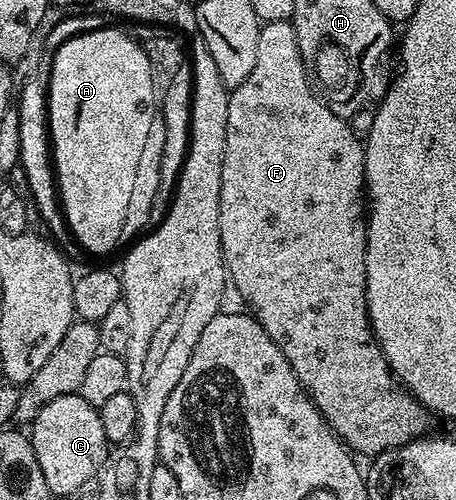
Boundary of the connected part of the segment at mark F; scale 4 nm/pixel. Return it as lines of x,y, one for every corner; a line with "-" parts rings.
271,20
262,23
261,33
259,34
259,50
255,54
255,70
251,70
251,74
247,74
247,82
240,84
238,88
232,89
229,98
229,109
227,110
227,146
223,154
223,178
221,179
221,189
219,190
219,238
221,239
221,253
225,259
225,270
227,273
227,280
230,285
237,287
239,295
245,299
244,307
253,315
259,322
259,326
263,326
263,330
267,330
267,334
271,338
271,342
275,342
275,346
279,346
279,350
283,350
283,354
287,358
287,362
291,366
291,370
295,370
295,374
299,378
301,387
304,388
305,393
309,395
313,405
319,409
322,418
329,423
329,427
337,433
341,443
348,446
354,453
374,458
380,455
381,452
387,451
389,448
397,448
403,446
405,443
411,443
412,440
417,440
424,437
430,431
429,420
431,414
415,399
410,392
406,392
401,387
393,371
389,369
389,364
385,360
385,355
381,349
380,344
377,343
373,327
369,321
369,311
367,310
367,270
365,269
365,229
367,227
367,189
365,186
365,146
362,137
357,137
353,133
353,128
344,120
344,115
338,114
329,105
323,103
314,92
309,75
305,73
305,63
301,57
301,51
297,45
297,35
293,29
292,23
289,20

